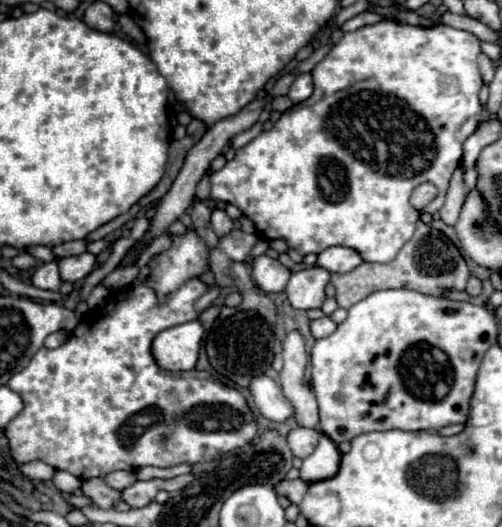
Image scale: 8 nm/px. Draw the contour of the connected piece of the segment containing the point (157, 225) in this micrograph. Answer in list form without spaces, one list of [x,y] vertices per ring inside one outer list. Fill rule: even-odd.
[[[288,73],[288,75],[282,75],[278,81],[276,81],[276,85],[272,87],[272,91],[264,97],[264,99],[256,99],[256,101],[252,101],[252,103],[248,103],[238,115],[234,115],[234,117],[228,117],[228,119],[222,119],[222,121],[218,121],[214,127],[210,127],[206,133],[204,133],[204,137],[188,151],[188,155],[186,155],[186,161],[184,161],[184,165],[182,165],[182,169],[180,169],[180,173],[178,173],[178,177],[174,179],[174,183],[172,183],[172,187],[170,187],[170,191],[162,197],[162,201],[160,201],[160,205],[158,205],[158,211],[156,211],[156,215],[152,217],[152,221],[150,221],[150,231],[144,235],[144,239],[140,241],[140,243],[150,243],[150,241],[154,241],[158,235],[162,235],[164,231],[168,231],[168,225],[172,223],[172,221],[176,221],[190,205],[192,205],[192,201],[194,201],[194,191],[196,191],[196,185],[198,185],[198,181],[204,177],[204,173],[210,169],[210,163],[226,149],[226,145],[230,143],[230,139],[234,139],[234,135],[238,135],[238,133],[242,133],[242,131],[246,131],[246,129],[250,129],[256,121],[258,121],[258,117],[260,117],[260,113],[264,111],[264,107],[266,107],[266,103],[268,101],[272,101],[274,97],[280,97],[280,95],[286,95],[288,93],[288,89],[290,89],[290,85],[294,83],[294,75],[292,73]]]

